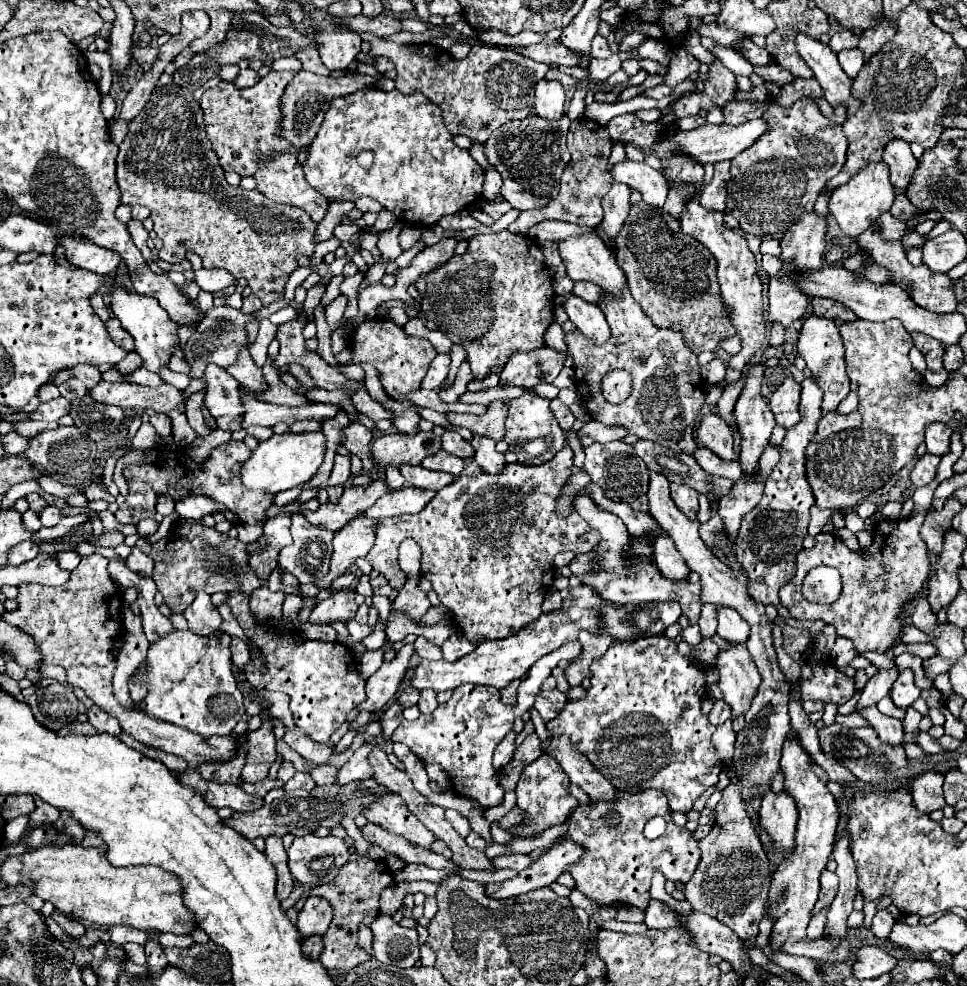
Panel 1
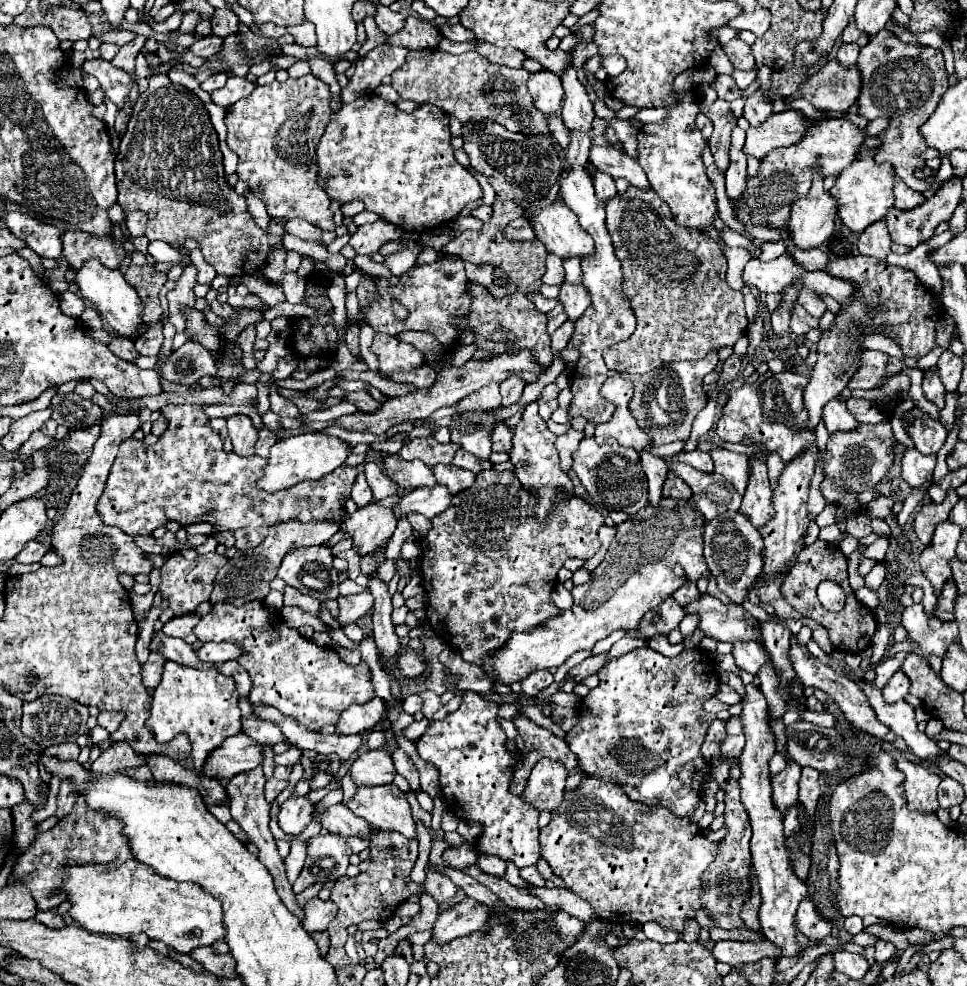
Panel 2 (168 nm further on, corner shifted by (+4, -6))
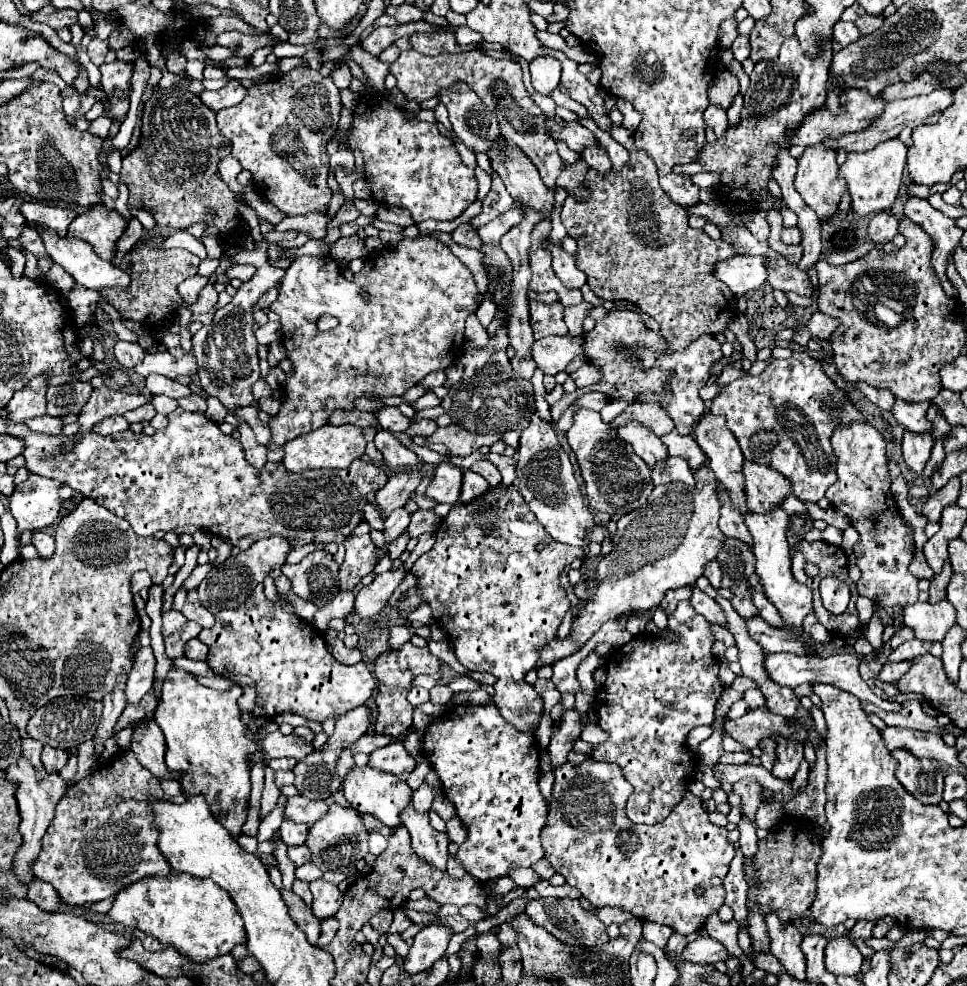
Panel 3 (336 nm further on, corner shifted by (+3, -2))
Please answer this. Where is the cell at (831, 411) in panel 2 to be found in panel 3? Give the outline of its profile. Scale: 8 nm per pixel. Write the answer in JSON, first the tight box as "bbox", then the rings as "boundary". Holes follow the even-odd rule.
{"bbox":[825,421,917,615],"boundary":[[[851,421],[849,425],[837,425],[831,435],[831,447],[835,453],[835,471],[837,481],[827,489],[825,497],[833,507],[847,513],[851,525],[859,531],[859,541],[853,547],[857,565],[861,569],[861,579],[857,589],[861,595],[875,599],[893,615],[893,607],[905,607],[917,601],[917,577],[907,571],[907,565],[913,559],[915,543],[913,529],[903,525],[899,509],[895,509],[893,495],[889,491],[887,477],[887,457],[885,441],[881,433],[867,421]]]}

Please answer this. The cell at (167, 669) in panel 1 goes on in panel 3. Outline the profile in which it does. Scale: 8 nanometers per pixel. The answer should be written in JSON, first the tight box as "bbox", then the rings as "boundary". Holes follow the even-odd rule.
{"bbox":[155,667,253,837],"boundary":[[[173,667],[163,681],[161,699],[155,709],[155,721],[167,743],[165,763],[171,771],[183,771],[183,791],[187,795],[205,795],[213,817],[233,837],[239,835],[247,819],[247,797],[251,791],[247,757],[253,753],[253,733],[241,721],[237,699],[243,689],[233,685],[227,691],[209,689],[193,673]]]}

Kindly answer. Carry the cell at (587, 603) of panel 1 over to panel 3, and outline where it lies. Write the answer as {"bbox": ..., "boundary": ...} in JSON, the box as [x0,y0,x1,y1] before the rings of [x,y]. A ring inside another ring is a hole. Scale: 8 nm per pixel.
{"bbox":[537,465,723,667],"boundary":[[[703,465],[695,473],[695,481],[697,483],[693,489],[681,483],[655,487],[653,493],[649,495],[649,501],[641,509],[635,509],[617,521],[617,533],[611,537],[613,553],[605,555],[599,561],[597,575],[589,581],[589,599],[585,607],[581,607],[581,613],[573,619],[571,635],[567,635],[565,639],[555,637],[545,647],[541,647],[537,667],[553,665],[557,659],[577,653],[607,621],[627,621],[631,615],[639,615],[639,613],[657,609],[665,591],[675,589],[675,587],[693,585],[703,575],[703,569],[707,567],[707,563],[713,561],[721,549],[723,533],[717,527],[719,501],[717,501],[717,493],[713,493],[713,481],[715,481],[713,471],[709,471],[709,467]]]}

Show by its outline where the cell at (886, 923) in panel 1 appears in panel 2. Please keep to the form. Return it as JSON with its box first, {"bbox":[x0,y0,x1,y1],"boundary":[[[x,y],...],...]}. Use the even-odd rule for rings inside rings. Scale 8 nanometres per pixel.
{"bbox":[874,941,896,963],"boundary":[[[878,941],[878,943],[876,943],[876,955],[874,955],[874,961],[876,961],[876,963],[886,963],[894,953],[896,953],[896,947],[894,947],[892,943]]]}

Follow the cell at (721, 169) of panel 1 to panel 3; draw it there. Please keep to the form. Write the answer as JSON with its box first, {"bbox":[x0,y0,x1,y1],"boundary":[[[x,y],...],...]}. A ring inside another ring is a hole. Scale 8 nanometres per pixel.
{"bbox":[709,71,739,111],"boundary":[[[729,71],[719,73],[717,79],[709,87],[709,103],[727,111],[731,107],[731,103],[733,103],[737,93],[739,93],[737,77],[731,75]]]}

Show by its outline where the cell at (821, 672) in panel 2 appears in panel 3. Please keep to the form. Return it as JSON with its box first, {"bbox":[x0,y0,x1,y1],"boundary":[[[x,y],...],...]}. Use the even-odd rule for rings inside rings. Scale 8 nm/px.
{"bbox":[745,615,807,655],"boundary":[[[759,615],[745,619],[745,625],[747,625],[751,639],[757,641],[769,653],[789,651],[789,653],[795,653],[795,655],[807,655],[805,645],[801,641],[797,641],[793,635],[789,635],[789,631],[771,627],[769,623],[761,621]]]}

